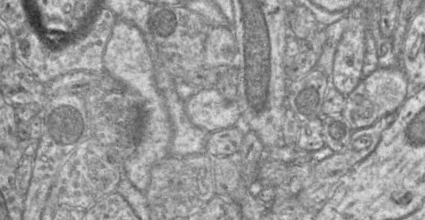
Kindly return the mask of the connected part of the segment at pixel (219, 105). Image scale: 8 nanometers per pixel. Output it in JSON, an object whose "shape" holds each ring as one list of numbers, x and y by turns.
{"shape":[[216,87,200,88,184,106,189,120,209,133,233,127,241,120,238,101,227,101]]}

